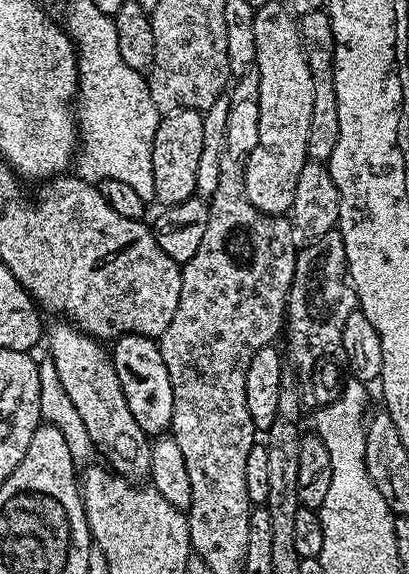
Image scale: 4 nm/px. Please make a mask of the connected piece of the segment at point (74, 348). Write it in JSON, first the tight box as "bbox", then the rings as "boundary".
{"bbox":[47,320,151,479],"boundary":[[[57,320],[50,330],[48,327],[47,334],[53,337],[48,357],[53,359],[66,396],[77,404],[79,418],[87,428],[87,436],[91,436],[94,451],[107,458],[108,465],[120,477],[144,479],[151,468],[151,438],[135,424],[135,416],[131,416],[131,408],[127,408],[127,396],[123,396],[123,388],[119,388],[119,376],[106,347],[104,350],[98,339],[65,320]]]}

